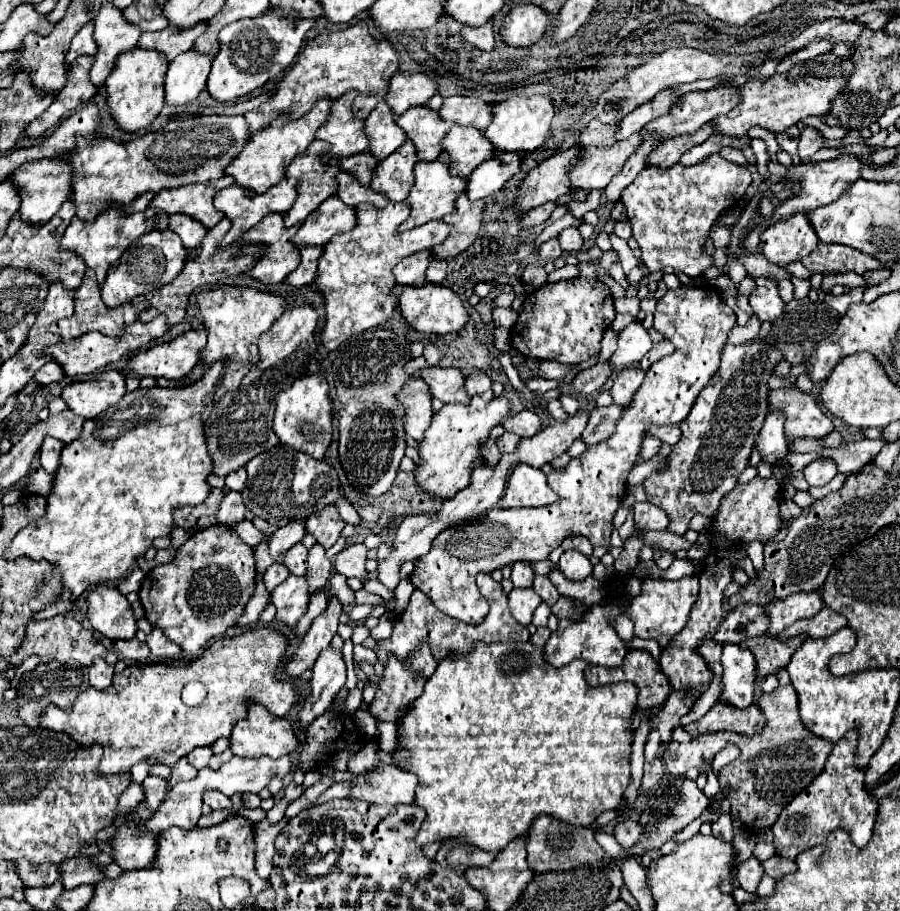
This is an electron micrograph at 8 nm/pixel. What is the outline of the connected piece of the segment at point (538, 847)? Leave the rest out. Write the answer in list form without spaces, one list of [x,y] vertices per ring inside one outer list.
[[[539,816],[529,830],[527,862],[535,872],[551,872],[551,870],[567,872],[577,866],[601,862],[605,858],[605,852],[601,850],[601,846],[595,840],[597,832],[599,832],[599,828],[593,828],[593,826],[587,826],[587,828],[571,826],[553,816]]]

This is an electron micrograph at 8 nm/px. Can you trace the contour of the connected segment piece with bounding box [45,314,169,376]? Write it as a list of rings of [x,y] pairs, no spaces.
[[[159,314],[157,318],[153,318],[151,322],[145,324],[145,334],[123,334],[119,338],[109,338],[109,336],[103,336],[103,334],[85,334],[81,338],[75,338],[75,340],[59,340],[57,344],[49,346],[45,350],[45,354],[51,354],[57,362],[61,362],[63,370],[67,376],[83,376],[83,374],[97,374],[99,370],[103,370],[105,366],[121,360],[123,356],[147,346],[153,338],[159,338],[163,336],[165,332],[169,330],[169,324],[167,324],[167,318],[163,314]]]

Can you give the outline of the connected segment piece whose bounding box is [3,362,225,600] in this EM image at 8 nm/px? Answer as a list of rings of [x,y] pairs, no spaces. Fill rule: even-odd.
[[[215,362],[201,380],[197,380],[195,384],[187,386],[187,388],[137,388],[135,392],[127,392],[125,398],[121,398],[121,402],[117,402],[115,408],[105,410],[105,414],[101,414],[101,418],[93,418],[93,420],[85,420],[83,424],[83,434],[67,444],[61,452],[61,466],[55,474],[55,482],[53,482],[53,490],[47,496],[47,512],[39,522],[31,522],[29,526],[25,526],[9,544],[9,548],[5,550],[5,558],[19,558],[19,556],[29,556],[31,560],[49,560],[55,562],[61,568],[63,574],[63,586],[67,590],[73,592],[73,600],[79,598],[87,588],[97,586],[97,582],[113,582],[113,580],[123,580],[129,572],[131,566],[137,562],[139,556],[143,556],[155,538],[159,536],[171,536],[173,528],[175,528],[175,520],[173,520],[173,510],[179,506],[187,506],[187,504],[203,504],[207,500],[207,496],[213,492],[211,484],[207,482],[207,478],[213,474],[213,460],[209,458],[207,446],[205,446],[205,420],[203,420],[203,408],[209,402],[209,396],[217,390],[221,376],[223,376],[223,368],[225,362]]]

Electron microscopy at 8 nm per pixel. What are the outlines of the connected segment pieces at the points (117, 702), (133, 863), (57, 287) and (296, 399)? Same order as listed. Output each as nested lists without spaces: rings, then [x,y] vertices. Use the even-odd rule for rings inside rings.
[[[259,626],[231,638],[215,640],[199,658],[183,666],[131,664],[113,676],[113,684],[107,690],[87,688],[79,694],[69,712],[49,704],[41,716],[41,726],[67,732],[81,746],[101,744],[105,756],[99,770],[105,774],[129,772],[131,766],[147,756],[173,766],[193,748],[229,736],[237,720],[247,716],[249,702],[265,706],[275,716],[285,716],[297,704],[295,684],[277,678],[287,648],[289,642],[283,632]],[[191,680],[199,680],[207,688],[207,698],[195,708],[187,708],[181,700],[181,690]]]
[[[141,822],[131,824],[131,826],[121,826],[111,840],[113,842],[113,858],[123,870],[147,868],[153,864],[153,858],[157,854],[157,834],[137,834],[137,826],[141,826]]]
[[[55,282],[49,288],[45,306],[37,314],[37,322],[33,324],[33,328],[29,332],[27,344],[33,344],[33,336],[39,334],[39,330],[41,330],[41,334],[45,334],[45,330],[53,322],[57,322],[61,318],[69,318],[73,314],[73,292],[77,292],[77,290],[65,290],[65,286],[61,286],[61,282]]]
[[[321,374],[303,376],[293,382],[291,388],[277,394],[277,410],[273,420],[273,430],[279,440],[299,452],[305,452],[313,458],[323,458],[329,444],[331,444],[331,398],[329,398],[329,384]]]

